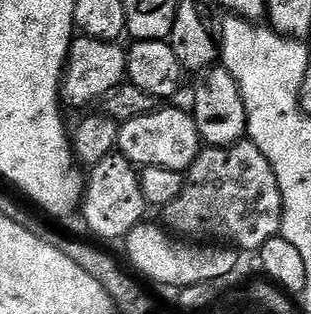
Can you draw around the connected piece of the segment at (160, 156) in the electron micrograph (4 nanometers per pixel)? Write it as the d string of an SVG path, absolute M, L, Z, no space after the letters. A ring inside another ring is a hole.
M174 105L136 115L119 126L117 150L139 168L163 167L185 173L196 161L199 151L203 150L204 144L193 114L170 106Z

